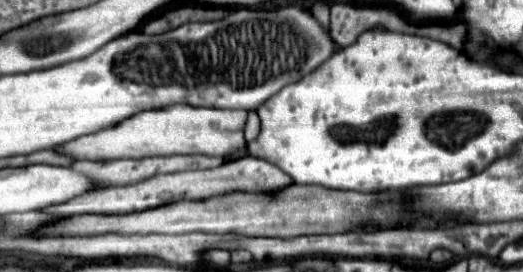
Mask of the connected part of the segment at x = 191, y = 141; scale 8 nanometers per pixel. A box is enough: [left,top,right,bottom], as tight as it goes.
[57,106,247,160]

